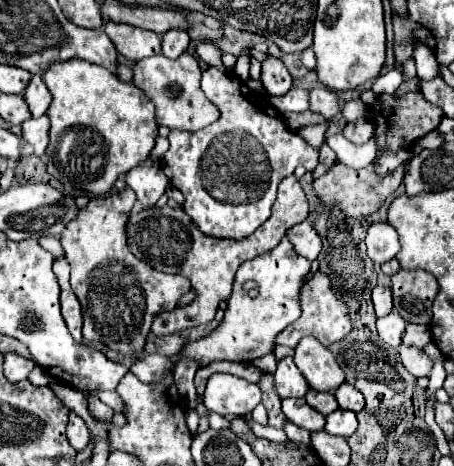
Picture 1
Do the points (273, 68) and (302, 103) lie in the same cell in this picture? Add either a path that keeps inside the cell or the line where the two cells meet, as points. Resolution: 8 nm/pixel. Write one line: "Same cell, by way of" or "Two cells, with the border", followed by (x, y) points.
Two cells, with the border (269, 96), (284, 96), (293, 87)

